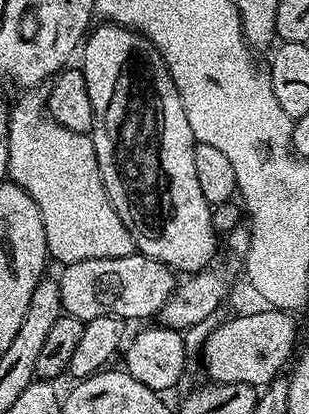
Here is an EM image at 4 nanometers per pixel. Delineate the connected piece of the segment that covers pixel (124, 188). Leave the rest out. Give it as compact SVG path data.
M101 24L101 27L97 31L95 30L84 39L83 54L85 50L85 63L80 63L79 69L85 75L87 96L89 97L89 103L93 106L94 123L91 127L91 137L95 148L95 156L99 160L99 172L105 185L105 191L115 208L115 212L119 212L119 220L123 220L127 232L131 232L134 247L140 253L167 264L174 272L192 276L197 271L206 269L216 259L213 257L217 254L217 230L213 227L214 207L210 206L207 196L203 196L203 192L199 189L199 179L195 172L195 148L197 142L191 132L191 124L187 124L187 112L183 108L183 100L171 80L169 69L159 52L159 48L155 48L155 44L150 38L145 37L140 30L131 30L127 26L118 26L116 24Z

